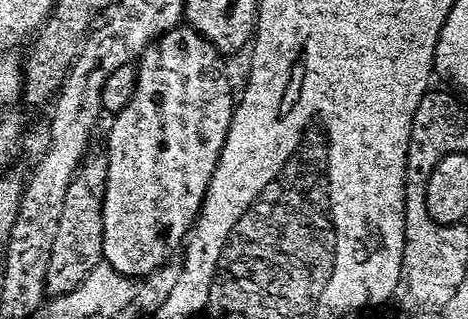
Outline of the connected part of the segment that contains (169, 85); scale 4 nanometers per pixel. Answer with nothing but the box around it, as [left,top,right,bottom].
[103,27,233,279]

